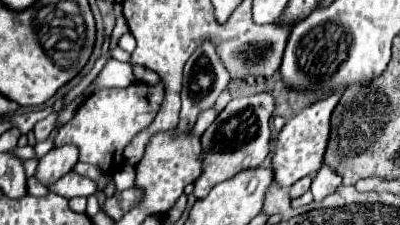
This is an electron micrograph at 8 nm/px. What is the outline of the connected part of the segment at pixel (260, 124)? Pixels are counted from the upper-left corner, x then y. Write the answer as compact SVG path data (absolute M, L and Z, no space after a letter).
M258 93L248 97L234 97L216 117L216 121L204 131L202 147L204 147L204 171L194 183L196 199L202 199L210 193L210 189L242 169L258 167L266 155L270 153L270 117L274 111L274 97L270 93Z

